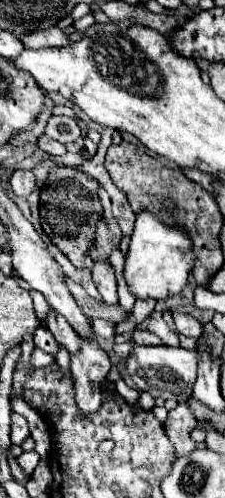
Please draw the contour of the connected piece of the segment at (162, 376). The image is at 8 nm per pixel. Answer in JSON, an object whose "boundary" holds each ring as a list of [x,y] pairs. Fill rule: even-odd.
{"boundary":[[[135,345],[133,351],[125,359],[127,373],[133,379],[139,391],[151,393],[155,399],[175,399],[177,403],[185,403],[193,393],[193,383],[197,379],[197,353],[187,351],[183,347],[143,347]]]}

